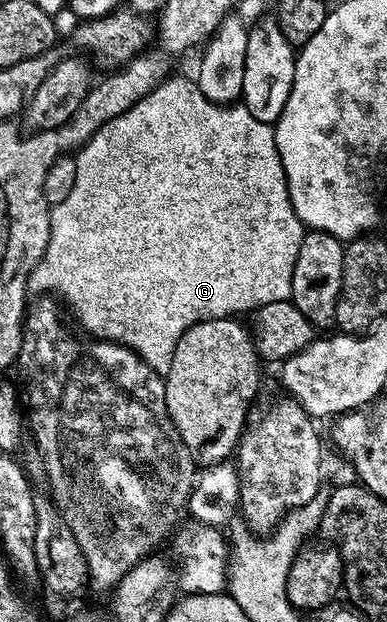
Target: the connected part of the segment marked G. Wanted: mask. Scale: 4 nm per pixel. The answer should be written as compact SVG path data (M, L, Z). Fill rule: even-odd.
M172 76L150 91L147 98L122 112L122 116L114 116L114 120L102 124L93 138L80 147L75 159L78 164L78 180L74 180L70 196L66 196L62 204L51 207L50 240L42 260L32 269L30 282L40 292L47 292L62 300L67 309L69 306L73 316L80 321L79 329L85 335L124 345L133 350L154 372L163 376L170 372L178 340L182 340L182 336L194 324L215 318L244 316L247 310L255 312L266 304L291 299L294 268L298 264L306 227L298 220L294 204L290 204L290 192L282 160L278 156L275 129L269 123L250 116L243 104L211 102L191 77Z

